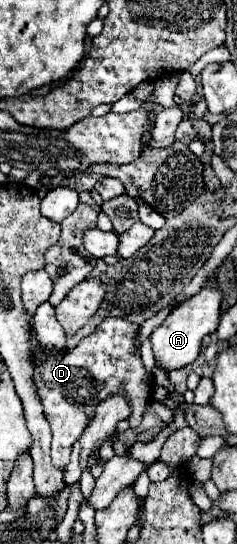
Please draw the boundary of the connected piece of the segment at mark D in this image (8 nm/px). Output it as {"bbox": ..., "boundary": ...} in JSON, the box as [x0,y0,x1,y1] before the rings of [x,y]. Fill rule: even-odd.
{"bbox":[29,316,153,468],"boundary":[[[107,316],[89,336],[85,336],[73,350],[49,350],[45,352],[37,342],[35,334],[29,338],[31,346],[31,364],[33,364],[33,382],[41,398],[47,422],[53,430],[51,460],[55,468],[65,468],[73,444],[79,440],[83,430],[95,416],[99,402],[113,394],[123,394],[131,406],[129,426],[137,428],[145,408],[151,404],[151,386],[153,376],[145,370],[139,354],[139,324]]]}

